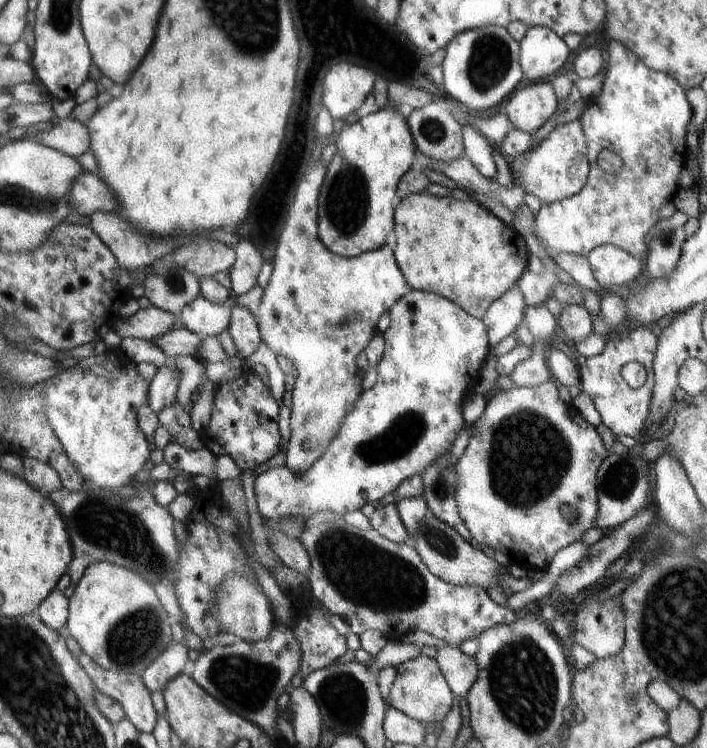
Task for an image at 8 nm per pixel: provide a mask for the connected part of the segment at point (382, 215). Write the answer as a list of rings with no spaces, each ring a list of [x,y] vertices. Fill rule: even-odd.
[[[391,105],[362,119],[346,121],[336,136],[336,153],[327,167],[318,199],[317,235],[320,242],[341,257],[357,257],[386,245],[386,236],[394,230],[394,209],[400,201],[397,184],[400,177],[415,167],[416,148],[405,121],[406,110]]]

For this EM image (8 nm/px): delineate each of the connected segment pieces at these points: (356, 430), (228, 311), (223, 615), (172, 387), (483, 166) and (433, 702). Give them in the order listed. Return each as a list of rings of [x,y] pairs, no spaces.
[[[416,289],[408,291],[397,303],[394,303],[394,306],[389,311],[391,314],[391,323],[383,332],[385,347],[382,359],[378,364],[377,382],[369,390],[361,390],[360,398],[355,402],[351,411],[347,412],[341,429],[332,439],[326,452],[318,460],[315,460],[305,473],[298,474],[292,472],[286,465],[280,465],[256,475],[255,494],[257,496],[258,510],[265,521],[279,521],[280,519],[288,519],[289,517],[292,519],[301,517],[306,520],[311,515],[320,511],[330,511],[343,515],[352,511],[360,511],[365,504],[376,505],[386,494],[394,494],[398,485],[402,484],[404,480],[421,475],[424,469],[428,465],[432,465],[438,456],[448,451],[448,446],[452,446],[460,430],[467,425],[459,408],[462,406],[462,402],[464,402],[464,396],[468,394],[468,391],[475,384],[478,372],[482,370],[482,363],[487,362],[489,338],[485,324],[482,320],[464,312],[454,301],[448,300],[446,297],[440,296],[435,292],[417,291]]]
[[[202,295],[181,310],[177,322],[202,336],[217,337],[229,330],[236,298],[228,297],[222,304],[214,304]]]
[[[229,577],[221,584],[221,590],[216,594],[215,603],[216,621],[221,626],[221,631],[234,634],[240,640],[247,643],[251,641],[263,641],[277,622],[272,604],[263,593],[256,578]]]
[[[170,359],[165,367],[158,369],[155,378],[149,384],[149,406],[157,414],[177,400],[177,380],[171,369],[172,361]]]
[[[464,123],[461,125],[465,156],[487,179],[496,180],[497,158],[493,156],[494,145],[476,127]]]
[[[420,655],[418,658],[410,659],[395,667],[397,675],[385,700],[388,706],[402,711],[421,723],[442,722],[446,713],[452,708],[455,696],[436,659]]]

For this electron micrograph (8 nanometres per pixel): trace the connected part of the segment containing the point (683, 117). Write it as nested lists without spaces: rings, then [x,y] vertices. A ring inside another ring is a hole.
[[[610,41],[608,71],[600,96],[588,99],[588,108],[580,118],[587,144],[591,169],[584,188],[577,195],[559,202],[542,203],[535,214],[534,236],[543,256],[556,257],[560,253],[582,256],[597,246],[611,244],[629,252],[639,261],[647,258],[646,234],[660,219],[658,211],[671,201],[679,184],[678,175],[687,160],[685,130],[691,120],[691,110],[685,90],[668,73],[648,68],[634,52],[616,41]],[[610,150],[622,158],[621,172],[608,174],[598,167],[598,154]]]

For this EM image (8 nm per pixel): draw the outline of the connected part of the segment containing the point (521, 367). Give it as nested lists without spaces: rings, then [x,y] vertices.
[[[534,340],[532,356],[517,364],[509,374],[517,387],[537,387],[548,381],[552,374],[545,363],[545,340]]]

